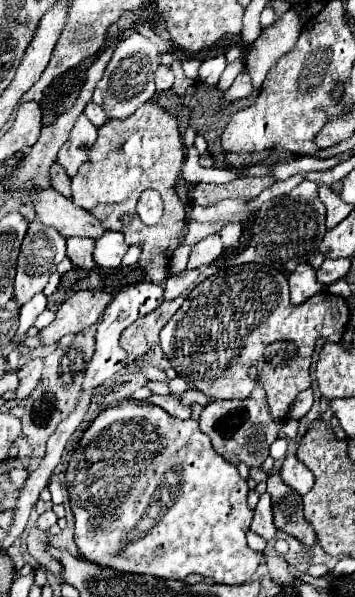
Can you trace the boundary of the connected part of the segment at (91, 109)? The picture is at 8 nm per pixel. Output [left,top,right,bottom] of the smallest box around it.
[84,102,108,128]

